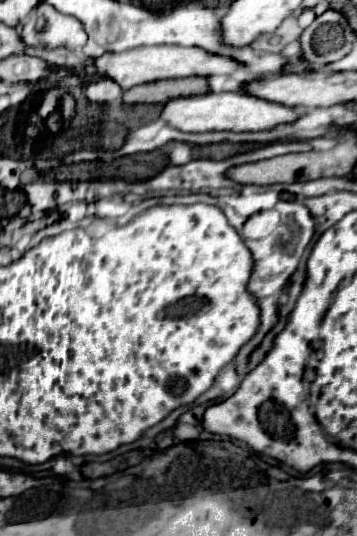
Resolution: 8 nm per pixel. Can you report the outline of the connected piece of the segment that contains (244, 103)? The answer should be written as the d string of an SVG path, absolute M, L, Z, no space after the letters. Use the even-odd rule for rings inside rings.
M208 93L194 97L178 97L164 105L162 119L188 133L206 133L206 131L272 131L278 125L294 123L302 115L294 107L282 107L282 103L266 103L266 99L254 99L246 93Z

